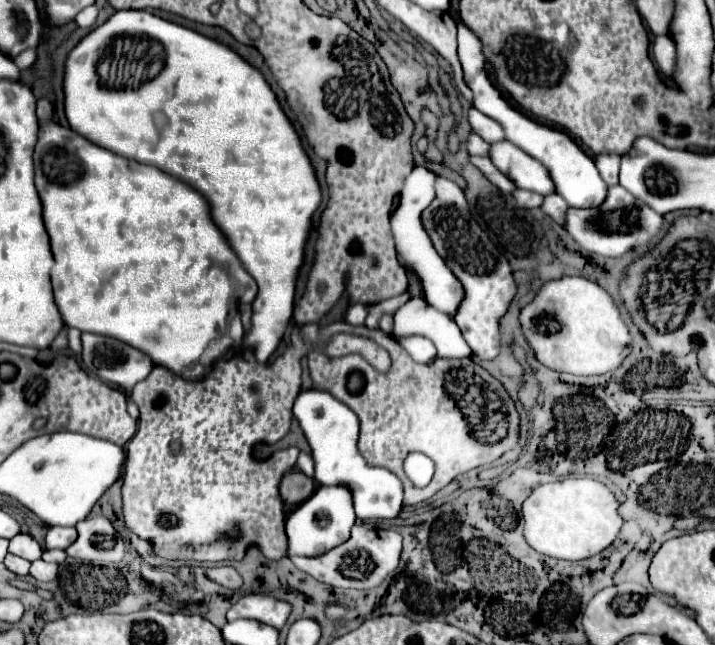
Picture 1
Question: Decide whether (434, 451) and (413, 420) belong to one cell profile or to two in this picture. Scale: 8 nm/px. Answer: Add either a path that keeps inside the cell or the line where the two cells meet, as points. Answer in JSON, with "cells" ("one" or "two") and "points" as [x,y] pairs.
{"cells":"one","points":[[431,434]]}

